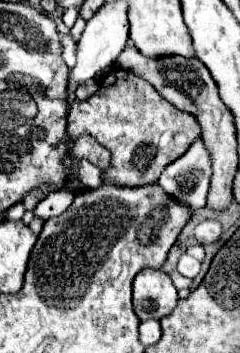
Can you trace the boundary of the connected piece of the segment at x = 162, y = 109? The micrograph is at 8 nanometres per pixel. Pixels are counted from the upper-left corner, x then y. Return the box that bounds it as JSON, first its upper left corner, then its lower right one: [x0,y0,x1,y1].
[67,68,201,186]

